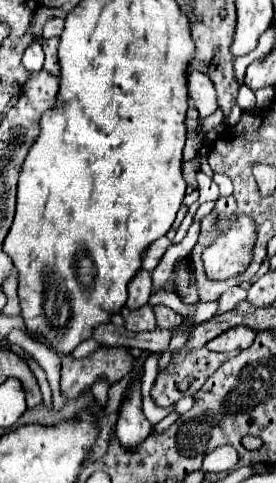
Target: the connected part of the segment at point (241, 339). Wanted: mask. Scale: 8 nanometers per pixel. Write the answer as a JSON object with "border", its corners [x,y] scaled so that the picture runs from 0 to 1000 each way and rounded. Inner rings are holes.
{"border":[[[862,673],[862,677],[812,685],[783,702],[754,706],[746,714],[768,727],[855,727],[855,723],[877,727],[877,723],[899,723],[913,714],[920,698],[928,698],[920,681],[899,681],[899,673]]]}

